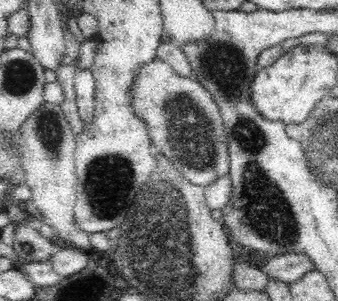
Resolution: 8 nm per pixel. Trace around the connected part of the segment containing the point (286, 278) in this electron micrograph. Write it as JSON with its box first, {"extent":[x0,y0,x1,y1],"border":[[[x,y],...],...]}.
{"extent":[260,253,315,283],"border":[[[306,253],[275,254],[260,267],[262,272],[277,281],[293,283],[299,281],[309,270],[315,270],[315,264]]]}

